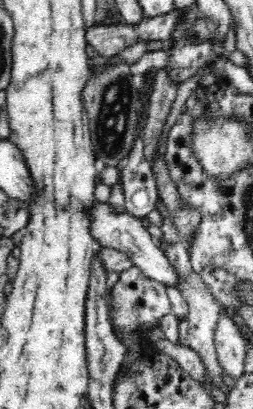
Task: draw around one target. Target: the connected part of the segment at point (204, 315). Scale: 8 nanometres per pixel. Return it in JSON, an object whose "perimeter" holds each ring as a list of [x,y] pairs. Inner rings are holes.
{"perimeter":[[[160,239],[161,247],[166,253],[168,260],[171,264],[175,264],[175,268],[181,272],[181,287],[179,287],[180,292],[182,293],[185,301],[188,305],[188,337],[186,340],[186,344],[195,349],[199,355],[201,355],[201,360],[203,360],[203,364],[207,366],[207,370],[209,370],[209,374],[211,374],[211,378],[227,392],[229,393],[229,387],[225,385],[225,381],[223,380],[223,369],[218,364],[218,357],[215,351],[214,346],[214,335],[215,335],[215,326],[218,318],[218,311],[223,308],[223,306],[219,303],[217,299],[212,295],[207,285],[201,279],[201,276],[193,271],[191,264],[189,263],[189,256],[186,252],[186,246],[183,242],[175,241],[175,243],[167,243],[165,239]]]}

